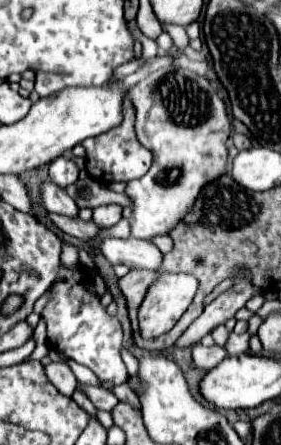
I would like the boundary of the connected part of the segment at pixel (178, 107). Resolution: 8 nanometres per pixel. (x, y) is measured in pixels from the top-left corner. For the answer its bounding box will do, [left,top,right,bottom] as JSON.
[125,65,231,239]

